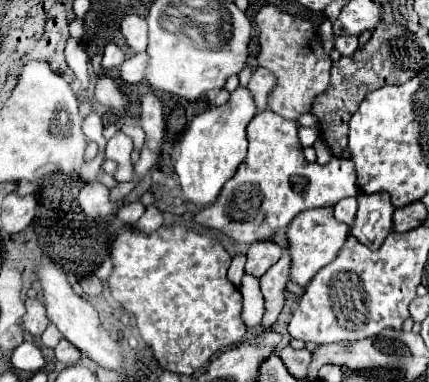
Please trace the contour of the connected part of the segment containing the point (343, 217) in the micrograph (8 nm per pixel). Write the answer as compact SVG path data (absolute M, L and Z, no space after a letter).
M348 197L348 199L342 199L336 203L334 207L334 217L346 225L352 225L354 223L354 215L356 215L356 209L358 209L358 203L354 197Z

